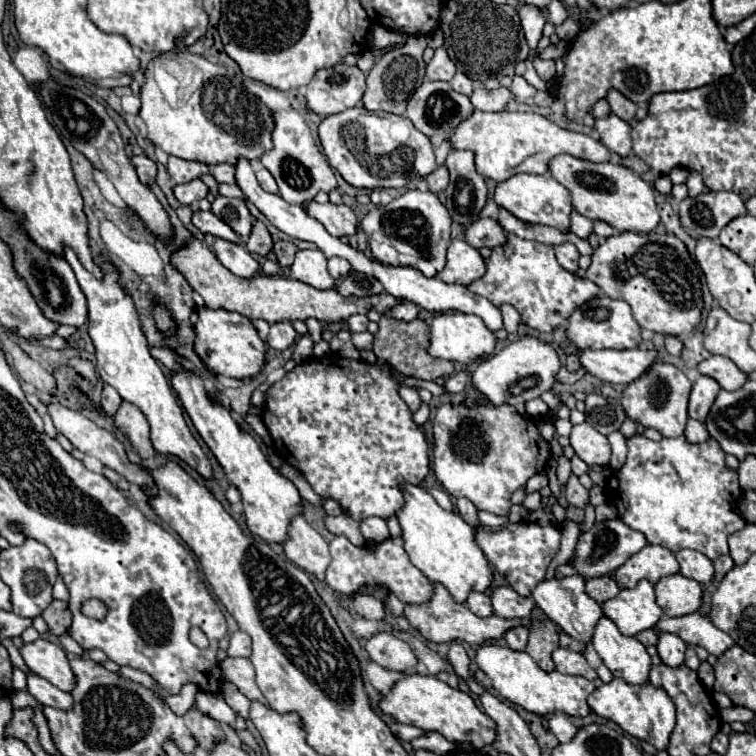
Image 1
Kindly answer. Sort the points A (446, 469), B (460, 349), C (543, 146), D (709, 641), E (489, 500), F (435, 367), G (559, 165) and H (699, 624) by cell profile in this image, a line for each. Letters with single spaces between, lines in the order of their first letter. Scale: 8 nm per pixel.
A E
B
C
D H
F
G

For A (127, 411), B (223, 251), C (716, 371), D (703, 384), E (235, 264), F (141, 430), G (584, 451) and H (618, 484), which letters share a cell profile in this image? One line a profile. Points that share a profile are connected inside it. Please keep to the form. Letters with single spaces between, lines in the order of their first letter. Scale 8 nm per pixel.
A F
B E
C
D
G
H

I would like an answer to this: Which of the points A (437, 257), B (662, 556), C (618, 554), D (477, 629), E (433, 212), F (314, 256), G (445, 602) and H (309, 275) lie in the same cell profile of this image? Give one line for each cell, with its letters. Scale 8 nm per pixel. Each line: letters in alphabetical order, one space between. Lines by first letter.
A E
B
C
D G
F H

